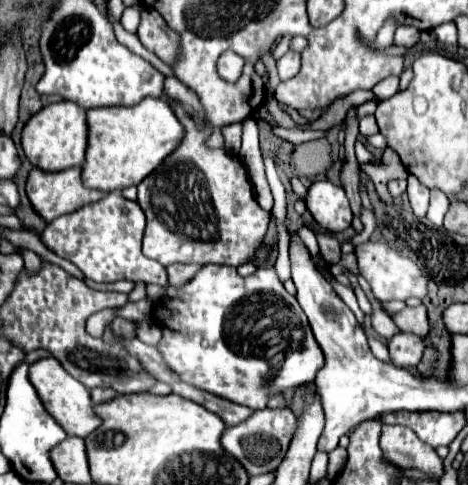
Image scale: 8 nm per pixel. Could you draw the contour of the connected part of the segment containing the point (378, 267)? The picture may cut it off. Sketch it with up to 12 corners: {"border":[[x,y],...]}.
{"border":[[387,241],[355,247],[379,301],[423,299],[429,277]]}

